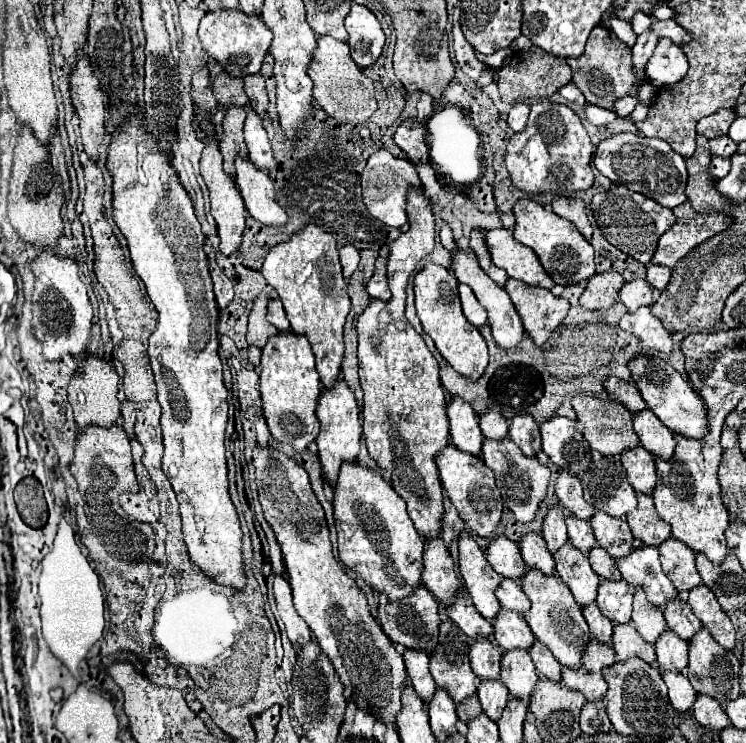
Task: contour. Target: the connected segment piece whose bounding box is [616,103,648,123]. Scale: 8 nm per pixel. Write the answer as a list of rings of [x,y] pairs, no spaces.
[[[638,103],[638,105],[636,105],[636,109],[634,109],[628,117],[616,117],[616,121],[618,121],[618,119],[622,119],[622,121],[628,121],[628,123],[638,123],[638,121],[646,119],[646,115],[648,115],[648,107],[646,107],[646,105],[642,105],[642,103]]]

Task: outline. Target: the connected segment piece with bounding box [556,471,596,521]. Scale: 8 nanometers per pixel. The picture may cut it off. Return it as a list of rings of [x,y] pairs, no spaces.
[[[562,471],[556,481],[556,495],[560,499],[560,505],[568,509],[578,519],[590,519],[596,509],[584,501],[582,497],[582,483],[578,477],[572,477],[568,471]]]

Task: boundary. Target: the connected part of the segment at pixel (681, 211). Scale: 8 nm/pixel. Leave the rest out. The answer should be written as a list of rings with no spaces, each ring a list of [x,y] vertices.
[[[682,203],[672,209],[676,215],[676,223],[660,237],[658,249],[652,257],[654,265],[674,267],[678,259],[682,259],[690,249],[704,243],[712,235],[724,231],[730,225],[730,219],[720,213],[700,215],[694,213],[690,203]]]

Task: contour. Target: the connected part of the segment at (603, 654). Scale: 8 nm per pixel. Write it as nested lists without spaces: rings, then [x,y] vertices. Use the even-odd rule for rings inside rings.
[[[594,639],[590,641],[590,647],[586,649],[582,657],[582,671],[570,671],[562,669],[562,679],[566,687],[580,691],[586,701],[598,701],[606,695],[608,685],[602,677],[602,669],[612,667],[616,663],[614,659],[614,649],[602,643],[596,643]]]

